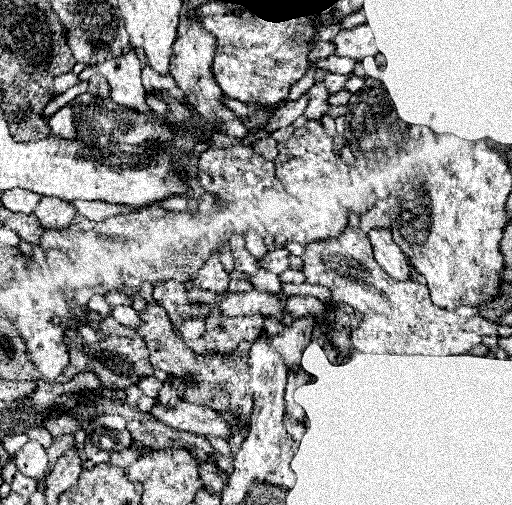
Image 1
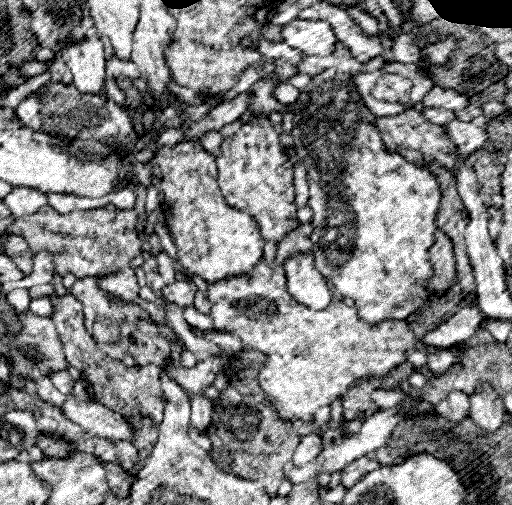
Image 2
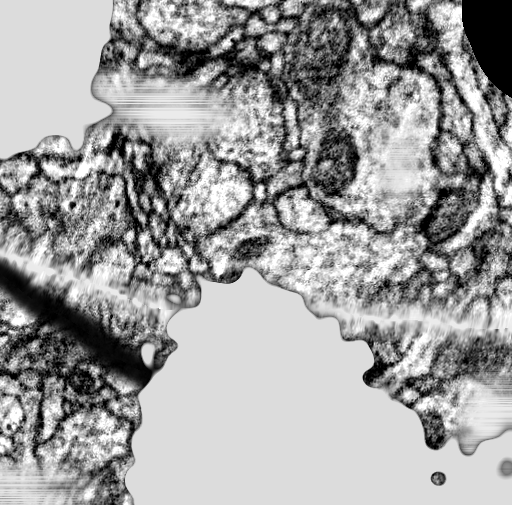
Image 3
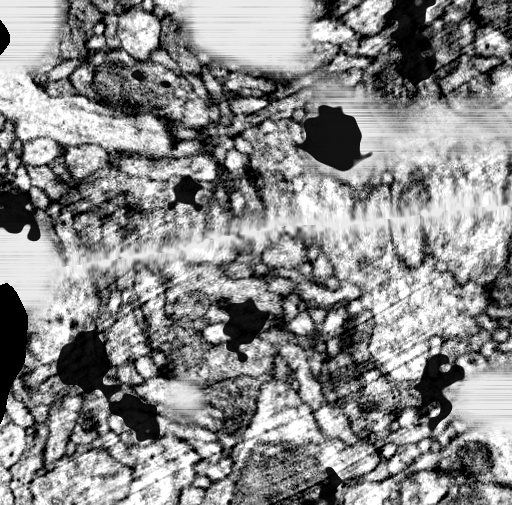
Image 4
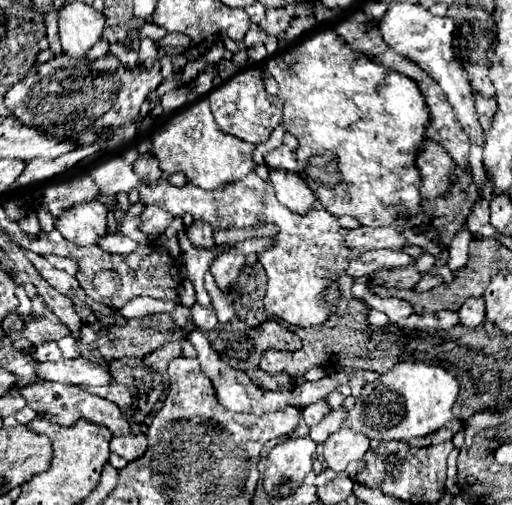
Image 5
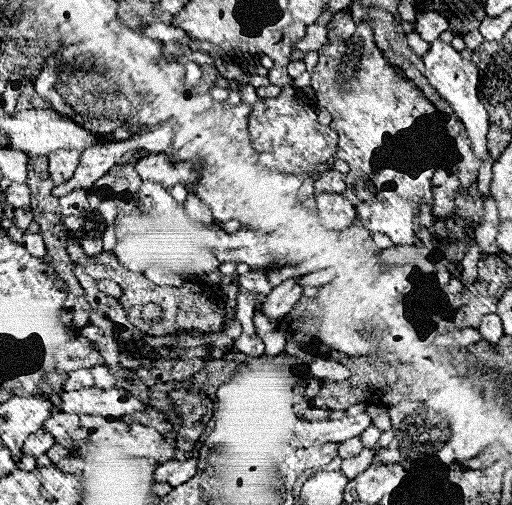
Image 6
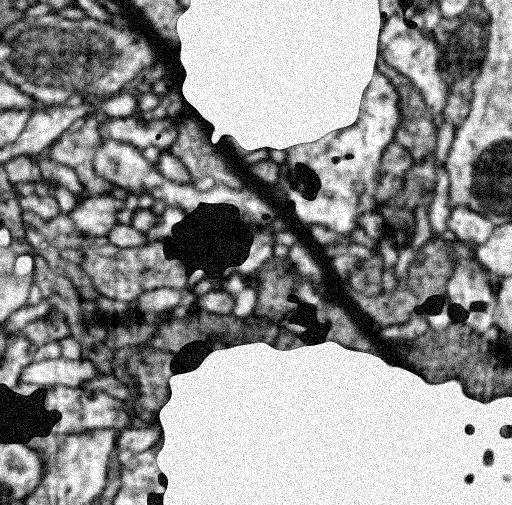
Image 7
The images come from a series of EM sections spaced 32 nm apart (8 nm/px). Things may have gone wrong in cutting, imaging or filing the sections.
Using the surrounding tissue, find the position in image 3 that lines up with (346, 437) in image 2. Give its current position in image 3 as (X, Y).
(393, 365)

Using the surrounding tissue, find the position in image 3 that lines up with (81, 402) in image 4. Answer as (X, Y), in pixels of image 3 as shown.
(65, 362)

